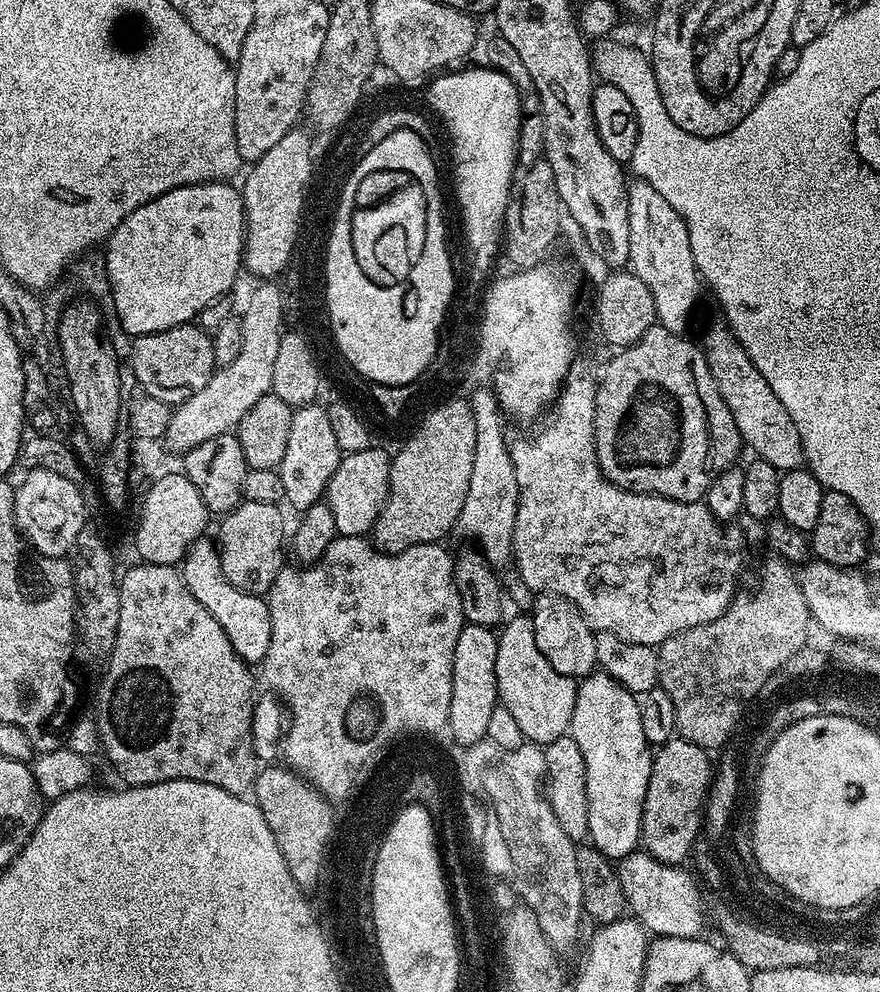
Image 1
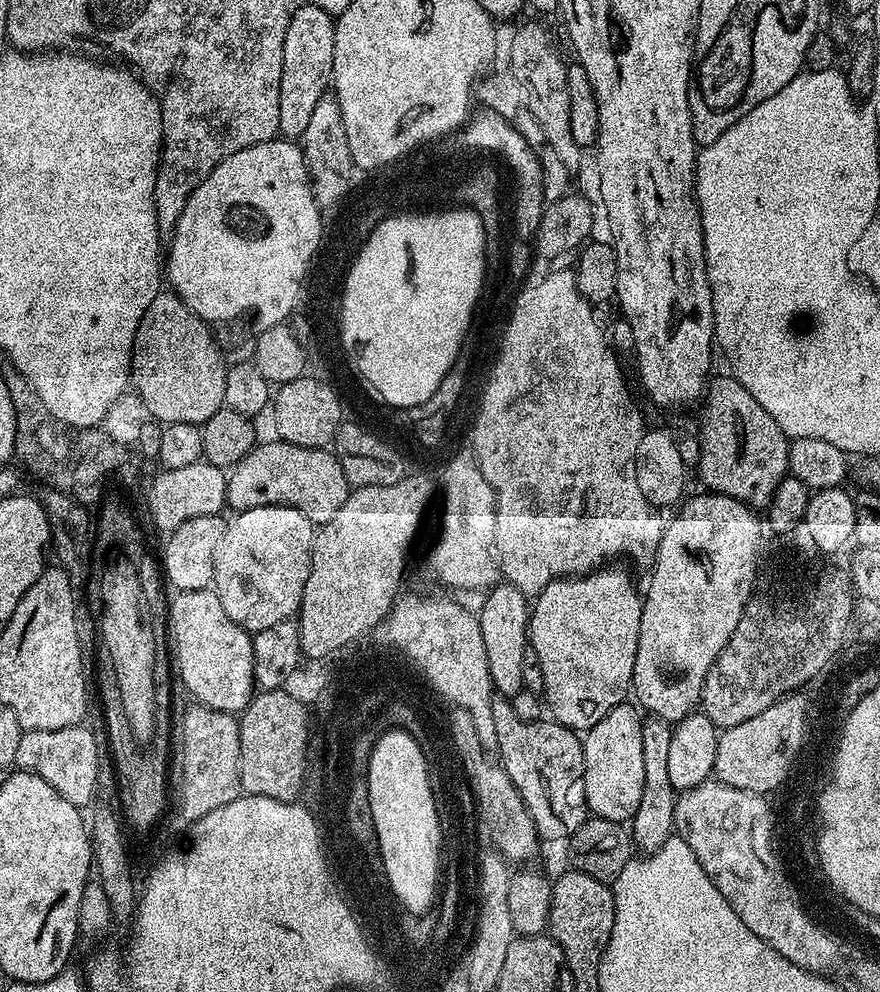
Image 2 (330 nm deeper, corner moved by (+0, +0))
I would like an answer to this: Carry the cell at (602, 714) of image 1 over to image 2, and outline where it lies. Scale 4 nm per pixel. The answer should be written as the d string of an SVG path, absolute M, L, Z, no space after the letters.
M625 702L614 706L614 710L610 710L602 722L583 733L584 789L588 811L593 817L624 824L631 821L638 810L646 778L645 764L642 763L644 722L641 709L635 703Z

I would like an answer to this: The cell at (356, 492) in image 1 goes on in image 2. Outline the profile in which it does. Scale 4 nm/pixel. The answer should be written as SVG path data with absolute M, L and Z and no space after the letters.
M273 439L273 444L257 443L227 473L226 504L233 513L245 512L267 504L285 504L298 510L313 525L330 522L342 502L346 502L350 485L338 458L328 448L303 448Z

